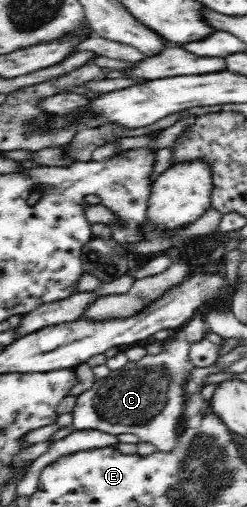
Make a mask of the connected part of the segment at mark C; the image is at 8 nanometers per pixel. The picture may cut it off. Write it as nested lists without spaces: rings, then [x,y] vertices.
[[[183,338],[172,340],[166,345],[166,351],[159,355],[148,355],[138,363],[130,363],[120,371],[111,371],[110,376],[97,379],[91,389],[78,395],[76,406],[73,408],[73,427],[75,430],[98,429],[103,433],[132,434],[138,436],[139,441],[153,443],[160,452],[171,452],[177,442],[176,425],[180,424],[184,407],[189,397],[189,383],[186,373],[193,369],[188,353],[190,343]]]

